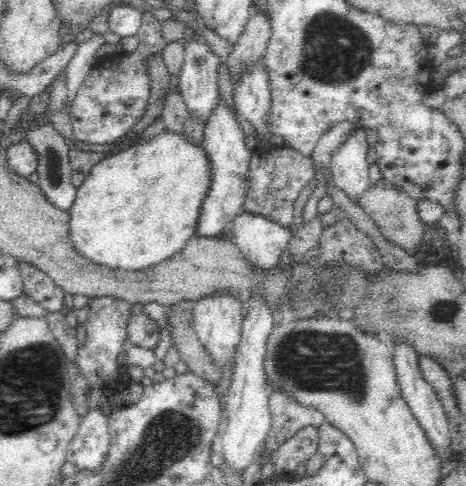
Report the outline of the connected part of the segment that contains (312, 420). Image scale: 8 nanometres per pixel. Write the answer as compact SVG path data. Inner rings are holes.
M274 388L269 392L269 408L272 426L263 444L264 459L270 458L275 449L300 429L306 426L318 428L325 421L325 416L319 410L300 404L292 396L286 396L281 388Z

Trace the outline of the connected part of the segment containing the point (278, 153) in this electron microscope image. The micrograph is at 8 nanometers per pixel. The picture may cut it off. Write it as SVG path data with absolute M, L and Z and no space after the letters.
M282 146L280 150L255 150L251 153L249 173L247 174L247 195L244 201L246 212L259 214L289 227L292 222L293 206L300 190L315 176L313 160L297 150Z

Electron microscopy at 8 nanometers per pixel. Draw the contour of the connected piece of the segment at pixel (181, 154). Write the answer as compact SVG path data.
M165 130L160 134L149 138L147 141L136 143L117 152L104 157L98 164L95 164L85 175L82 184L77 188L74 202L67 210L69 214L70 237L72 237L73 248L80 255L86 257L94 264L100 264L107 268L120 269L124 271L138 271L159 264L170 256L176 255L186 245L186 242L196 234L198 219L200 216L203 198L207 195L211 183L211 168L202 144L194 144L188 140L183 132L170 132Z

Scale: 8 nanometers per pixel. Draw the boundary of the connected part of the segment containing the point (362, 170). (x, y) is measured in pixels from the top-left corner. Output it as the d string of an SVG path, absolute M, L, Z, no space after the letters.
M353 128L348 140L342 142L330 158L332 184L340 187L355 203L371 185L368 179L371 164L366 161L369 148L365 129Z

